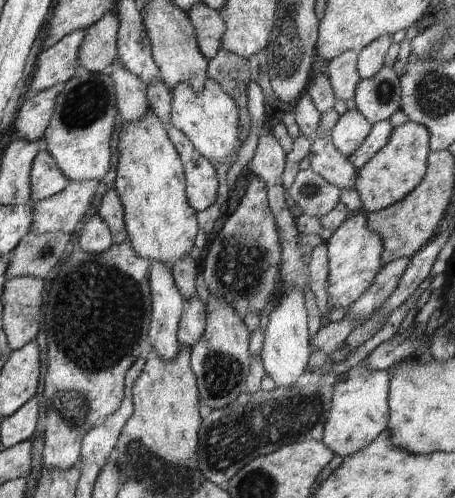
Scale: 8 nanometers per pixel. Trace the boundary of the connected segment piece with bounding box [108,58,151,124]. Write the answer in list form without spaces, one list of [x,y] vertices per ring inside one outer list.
[[[118,58],[112,62],[108,75],[114,82],[116,92],[116,108],[122,124],[130,124],[140,120],[146,110],[151,106],[146,97],[147,86],[142,83],[134,74],[130,74]]]

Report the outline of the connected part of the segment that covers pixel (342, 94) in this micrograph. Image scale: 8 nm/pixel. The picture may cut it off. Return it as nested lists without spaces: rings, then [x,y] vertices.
[[[358,51],[344,52],[341,56],[330,60],[326,76],[330,80],[336,99],[345,103],[354,100],[356,86],[361,78],[357,70]]]

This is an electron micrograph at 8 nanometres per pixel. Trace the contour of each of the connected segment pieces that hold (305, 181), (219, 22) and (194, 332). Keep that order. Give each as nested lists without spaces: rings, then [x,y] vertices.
[[[311,169],[299,170],[287,196],[303,214],[318,219],[340,204],[340,190]]]
[[[204,3],[200,6],[192,6],[192,10],[188,10],[187,14],[196,30],[196,40],[202,55],[208,61],[212,60],[216,52],[221,50],[222,36],[226,32],[226,24],[222,16]]]
[[[192,296],[185,302],[184,314],[178,326],[178,340],[189,349],[202,338],[206,328],[205,305],[198,296]]]

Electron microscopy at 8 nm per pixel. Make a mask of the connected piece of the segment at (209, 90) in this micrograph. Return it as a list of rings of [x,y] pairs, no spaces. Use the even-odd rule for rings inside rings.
[[[208,77],[204,90],[194,92],[186,84],[176,84],[170,89],[172,92],[172,110],[170,110],[170,123],[180,130],[189,142],[208,161],[218,167],[219,164],[229,163],[231,166],[238,158],[238,152],[244,144],[242,137],[248,132],[248,120],[244,111],[238,104]]]

